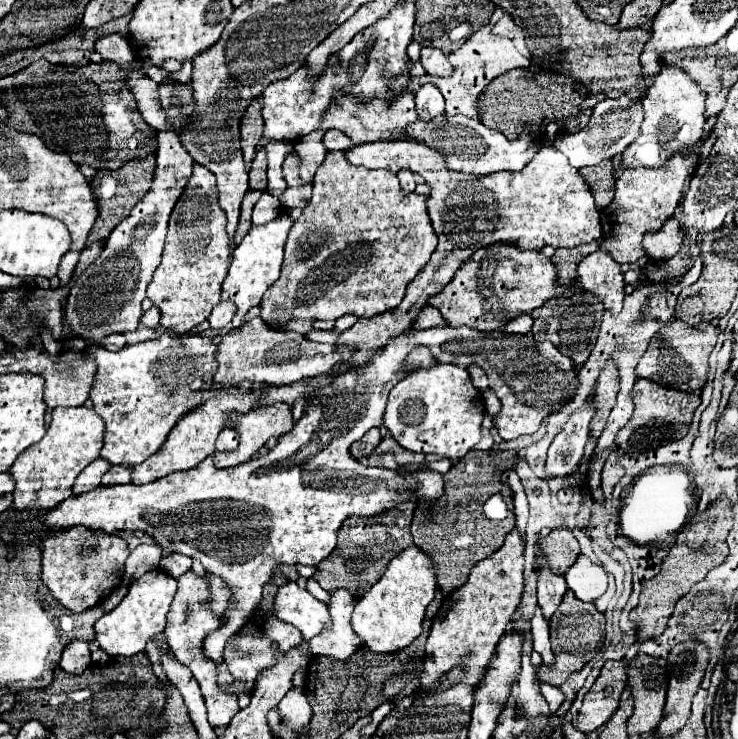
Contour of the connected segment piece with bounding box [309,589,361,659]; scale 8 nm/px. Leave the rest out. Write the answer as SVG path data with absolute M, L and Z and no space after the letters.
M347 589L331 591L331 601L327 605L331 613L331 629L309 641L313 653L323 653L335 659L349 659L361 645L351 629L351 613L355 607L355 597Z

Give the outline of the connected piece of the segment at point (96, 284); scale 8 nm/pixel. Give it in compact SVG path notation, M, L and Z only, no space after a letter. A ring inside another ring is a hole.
M157 131L157 171L153 187L143 201L135 205L131 215L123 219L105 241L101 255L71 287L65 303L65 321L73 337L93 341L91 333L101 333L97 341L109 333L135 331L143 315L141 303L153 271L161 263L161 251L167 235L167 221L193 169L193 157L185 151L175 131Z

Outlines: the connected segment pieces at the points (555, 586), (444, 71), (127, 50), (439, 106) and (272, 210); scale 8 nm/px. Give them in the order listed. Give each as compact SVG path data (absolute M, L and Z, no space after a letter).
M535 543L535 573L537 573L537 599L547 619L555 613L557 605L561 603L567 583L561 575L553 573L553 569L547 565L547 557L543 557L543 551L539 549L539 543Z
M423 47L421 49L421 65L425 67L425 71L429 75L439 75L439 77L451 75L451 71L453 71L445 53L441 49L435 49L435 47Z
M107 35L107 37L101 37L97 43L95 43L95 51L101 53L103 59L119 65L121 69L125 69L129 65L129 61L135 59L133 55L133 49L129 47L129 41L123 39L121 35Z
M425 83L417 89L415 103L417 103L417 113L423 121L429 121L435 115L443 113L443 95L433 83Z
M263 191L261 199L257 201L253 209L253 225L263 225L275 219L281 213L281 203L277 197L271 197L267 191Z

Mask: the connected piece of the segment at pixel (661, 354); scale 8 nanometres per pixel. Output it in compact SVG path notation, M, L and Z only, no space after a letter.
M671 321L663 325L655 337L651 337L649 349L641 357L635 375L641 379L655 381L667 389L679 389L685 393L699 391L707 381L707 357L717 341L717 327L711 323L701 323L697 327L687 327L683 321Z

